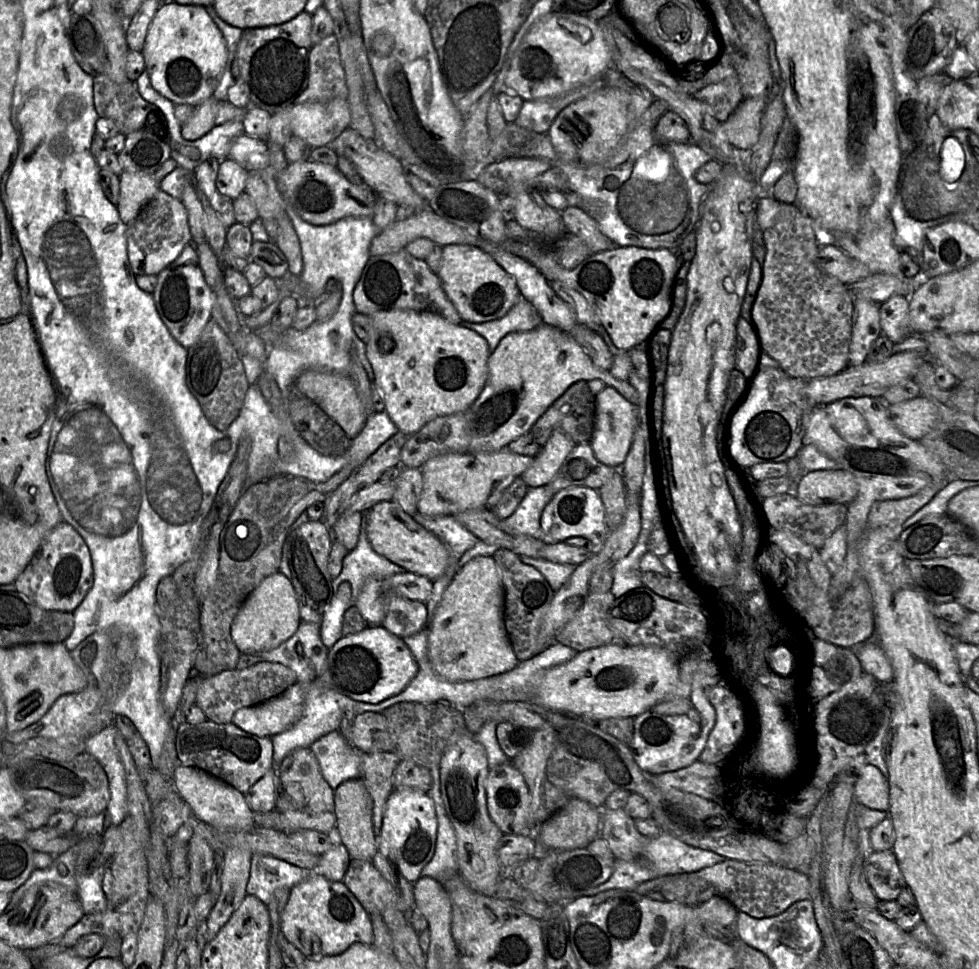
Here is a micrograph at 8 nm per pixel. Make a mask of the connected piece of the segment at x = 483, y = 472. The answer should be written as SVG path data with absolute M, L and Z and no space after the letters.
M504 448L496 452L445 452L428 459L421 467L423 488L418 512L435 517L455 515L470 509L492 509L503 491L533 463L534 457L522 456Z

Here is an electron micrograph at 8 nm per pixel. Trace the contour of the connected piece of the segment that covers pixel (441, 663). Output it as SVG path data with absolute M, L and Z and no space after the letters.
M477 556L458 569L437 605L428 636L428 659L441 678L470 681L512 670L519 663L505 627L505 590L492 557Z

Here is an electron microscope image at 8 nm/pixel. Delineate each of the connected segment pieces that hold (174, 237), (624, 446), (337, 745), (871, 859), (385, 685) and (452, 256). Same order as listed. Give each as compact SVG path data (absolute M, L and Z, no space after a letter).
M159 189L153 198L141 209L138 216L127 225L126 238L128 259L134 274L136 276L157 276L160 271L162 271L180 255L188 244L192 243L186 207L181 200L176 199Z
M606 386L595 398L595 423L590 445L602 464L620 468L631 448L638 425L638 408L628 402L615 388Z
M340 730L331 731L311 745L320 771L328 784L336 789L341 783L361 774L361 754L343 737Z
M893 850L869 851L864 870L867 882L879 901L896 900L906 886Z
M382 625L368 626L366 629L362 630L359 633L348 635L348 636L343 636L331 648L329 648L325 668L323 672L320 674L320 676L316 679L316 681L312 683L311 685L322 685L325 688L335 691L341 695L344 695L354 701L377 704L401 692L407 686L407 684L415 677L417 672L418 672L418 664L415 658L413 657L410 649L404 643L402 638L389 632Z
M467 244L443 247L442 262L437 273L442 288L462 320L488 322L503 317L521 298L515 279L488 253Z

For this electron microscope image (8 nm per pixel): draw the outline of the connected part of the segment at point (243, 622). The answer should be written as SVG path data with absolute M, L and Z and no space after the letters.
M278 571L263 579L248 596L233 620L231 636L242 654L260 655L288 640L301 621L299 603L292 582Z

